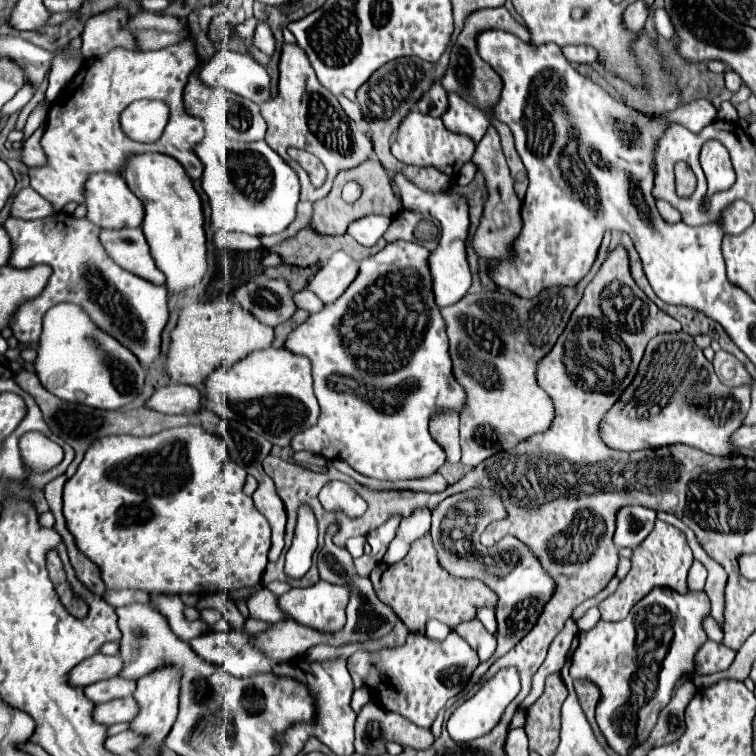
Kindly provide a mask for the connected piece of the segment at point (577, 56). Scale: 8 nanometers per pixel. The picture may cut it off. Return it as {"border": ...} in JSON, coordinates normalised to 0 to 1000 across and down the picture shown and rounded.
{"border":[[[745,61],[745,71],[755,85],[784,85],[790,69],[782,61]]]}

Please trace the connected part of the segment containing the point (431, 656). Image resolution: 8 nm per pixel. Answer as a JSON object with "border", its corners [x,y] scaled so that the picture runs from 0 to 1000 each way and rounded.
{"border":[[[604,836],[594,839],[586,849],[570,847],[557,839],[541,839],[536,854],[530,857],[504,860],[496,865],[470,862],[459,873],[459,884],[467,894],[470,910],[491,910],[499,929],[509,939],[525,942],[560,963],[567,963],[591,926],[604,921],[615,910],[623,889],[631,881],[631,862],[610,841],[604,841]]]}

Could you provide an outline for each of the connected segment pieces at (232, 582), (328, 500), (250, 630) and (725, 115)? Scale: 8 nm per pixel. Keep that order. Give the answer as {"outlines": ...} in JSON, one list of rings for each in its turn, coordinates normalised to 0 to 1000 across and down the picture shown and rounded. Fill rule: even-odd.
{"outlines":[[[[237,563],[237,566],[224,566],[202,577],[192,579],[179,579],[179,577],[139,577],[131,579],[120,587],[120,593],[112,598],[112,606],[97,632],[86,638],[86,651],[83,651],[83,680],[89,688],[91,704],[99,709],[99,717],[104,728],[123,741],[134,757],[142,778],[187,778],[192,783],[210,783],[210,786],[271,786],[271,783],[308,783],[319,778],[335,778],[337,772],[345,770],[348,754],[353,749],[353,730],[358,722],[358,698],[351,683],[337,672],[335,661],[321,653],[321,640],[324,640],[327,624],[313,616],[298,593],[298,585],[290,582],[284,574],[271,571],[266,563]]],[[[448,635],[433,638],[422,651],[422,661],[430,675],[454,675],[459,683],[478,683],[485,675],[483,661],[459,638]]],[[[329,817],[327,823],[324,823],[324,836],[327,839],[343,839],[343,836],[351,836],[351,833],[356,833],[356,823],[348,823],[348,820],[335,820],[335,817]]],[[[956,135],[956,138],[954,138],[954,143],[951,143],[948,156],[964,159],[964,161],[975,161],[975,159],[978,159],[978,153],[975,153],[975,143],[972,143],[967,135]]]]}

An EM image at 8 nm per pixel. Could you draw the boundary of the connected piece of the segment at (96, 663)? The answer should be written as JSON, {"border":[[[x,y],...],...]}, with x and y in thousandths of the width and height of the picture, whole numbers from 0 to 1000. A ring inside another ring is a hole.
{"border":[[[126,865],[115,873],[110,873],[107,878],[102,878],[97,884],[97,889],[91,892],[91,902],[97,907],[118,907],[126,905],[131,899],[139,897],[149,897],[157,892],[157,886],[163,884],[163,873],[160,868],[139,868],[139,865]]]}

